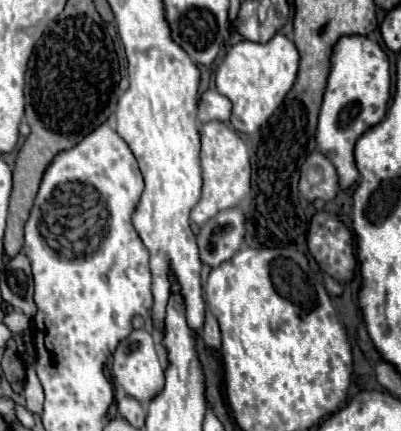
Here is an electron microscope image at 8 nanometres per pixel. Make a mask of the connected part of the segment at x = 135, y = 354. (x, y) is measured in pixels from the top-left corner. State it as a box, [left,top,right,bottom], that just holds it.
[113,329,165,401]

